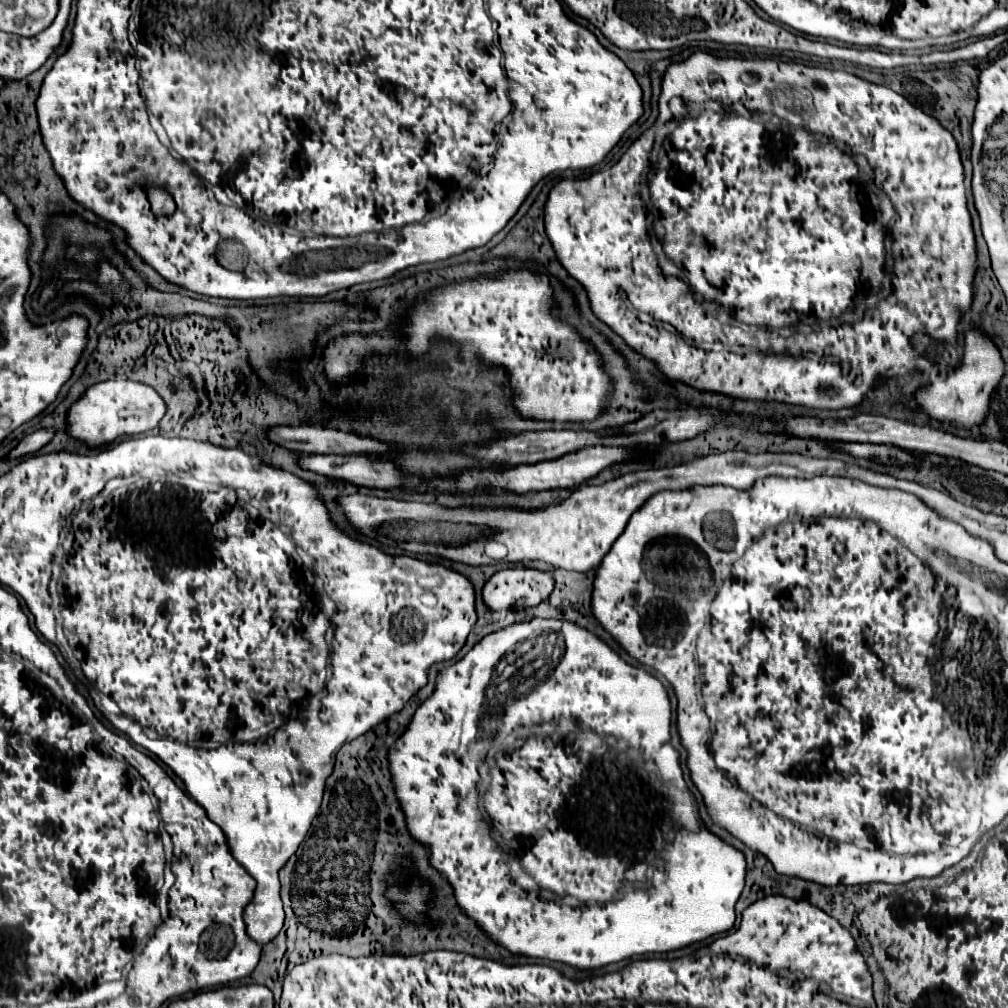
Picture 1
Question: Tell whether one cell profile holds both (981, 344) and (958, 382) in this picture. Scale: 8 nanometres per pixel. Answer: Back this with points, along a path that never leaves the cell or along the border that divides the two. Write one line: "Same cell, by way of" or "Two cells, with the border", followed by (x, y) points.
Same cell, by way of (982, 371)

